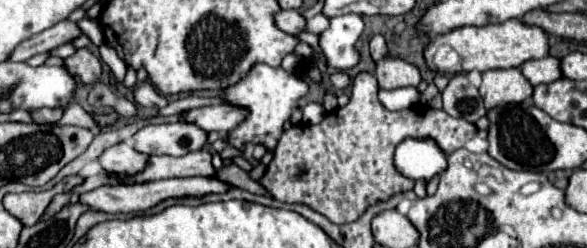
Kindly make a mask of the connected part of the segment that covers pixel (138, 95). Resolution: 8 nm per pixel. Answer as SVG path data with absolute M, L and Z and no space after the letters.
M150 82L138 84L134 88L134 98L136 98L138 104L142 104L146 108L164 108L164 106L168 106L168 100Z

